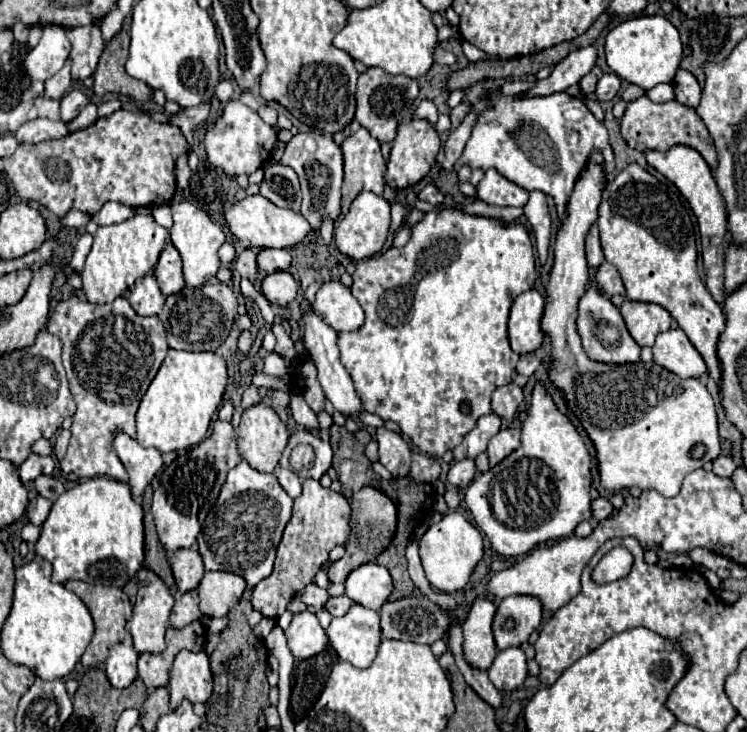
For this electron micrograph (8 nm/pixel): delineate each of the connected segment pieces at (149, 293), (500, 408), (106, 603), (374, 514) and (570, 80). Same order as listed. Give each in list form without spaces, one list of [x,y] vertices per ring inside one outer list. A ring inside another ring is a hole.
[[[147,274],[147,276],[143,276],[141,280],[135,282],[133,292],[129,294],[129,304],[143,318],[157,316],[161,312],[161,306],[165,304],[165,298],[161,296],[157,280],[151,274]]]
[[[515,382],[497,388],[491,396],[491,408],[503,420],[513,420],[521,402],[523,402],[523,392]]]
[[[71,580],[71,582],[65,584],[65,588],[73,590],[85,602],[85,606],[89,608],[89,612],[91,612],[91,616],[95,620],[95,636],[93,636],[91,644],[87,646],[87,650],[85,650],[85,654],[81,658],[83,666],[93,668],[93,666],[107,660],[109,646],[129,638],[129,632],[125,630],[125,622],[131,618],[131,602],[129,602],[127,594],[117,586],[93,586],[93,584],[87,584],[87,582]]]
[[[361,488],[359,492],[355,492],[351,496],[351,536],[345,544],[347,552],[341,560],[329,566],[327,570],[329,580],[333,584],[343,584],[355,568],[375,560],[389,546],[395,534],[395,524],[397,524],[397,510],[395,510],[395,504],[385,494],[381,494],[375,488]]]
[[[595,46],[573,50],[567,58],[563,58],[555,66],[555,70],[551,72],[551,76],[547,80],[537,80],[531,90],[521,92],[517,98],[525,98],[525,96],[527,98],[533,98],[533,96],[549,96],[549,94],[563,92],[569,86],[577,84],[593,68],[595,60],[597,60]]]

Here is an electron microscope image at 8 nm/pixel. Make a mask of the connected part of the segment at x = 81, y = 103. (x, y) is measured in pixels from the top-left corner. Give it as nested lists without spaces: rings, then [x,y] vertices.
[[[71,90],[61,100],[61,120],[67,124],[71,122],[85,106],[89,104],[89,98],[81,90]]]

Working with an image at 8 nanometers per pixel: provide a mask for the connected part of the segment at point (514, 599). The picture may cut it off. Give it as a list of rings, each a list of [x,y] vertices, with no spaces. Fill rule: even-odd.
[[[509,596],[497,602],[493,636],[499,650],[527,644],[531,632],[541,624],[541,604],[533,596]]]

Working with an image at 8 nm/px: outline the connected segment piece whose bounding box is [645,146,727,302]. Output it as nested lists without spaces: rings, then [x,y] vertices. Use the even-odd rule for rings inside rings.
[[[673,146],[667,152],[647,150],[647,164],[653,166],[657,172],[661,172],[667,180],[671,180],[681,194],[687,198],[693,214],[699,222],[701,232],[701,256],[703,256],[703,270],[705,270],[705,284],[711,292],[711,296],[721,302],[725,296],[723,288],[723,260],[725,260],[725,238],[727,238],[727,210],[725,200],[711,176],[709,164],[701,158],[701,154],[689,146]]]

